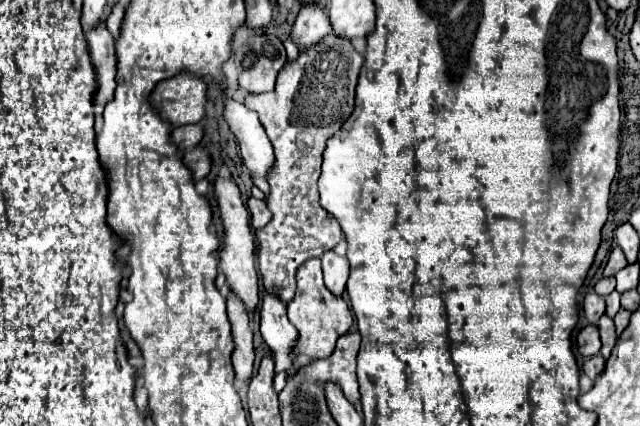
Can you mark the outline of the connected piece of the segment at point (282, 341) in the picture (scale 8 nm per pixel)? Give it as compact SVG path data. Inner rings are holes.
M264 294L262 298L260 332L270 350L274 350L275 372L294 370L292 350L296 346L298 332L290 324L284 304L272 294Z

